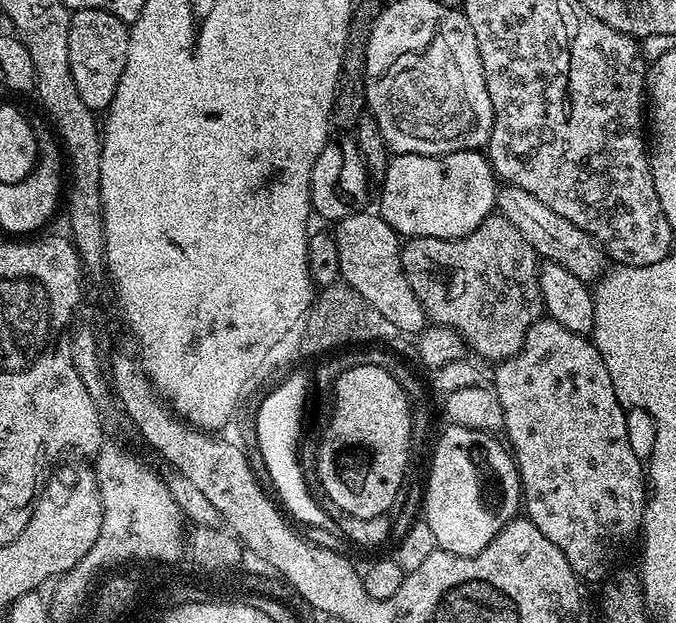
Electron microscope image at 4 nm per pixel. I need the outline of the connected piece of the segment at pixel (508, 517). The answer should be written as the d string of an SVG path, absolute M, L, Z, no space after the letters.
M449 423L447 427L436 444L436 452L431 453L430 471L427 473L428 493L424 496L422 516L428 521L430 530L434 530L439 551L473 556L482 551L508 523L517 519L522 508L520 473L516 470L511 451L503 443L500 445L491 431L454 423Z

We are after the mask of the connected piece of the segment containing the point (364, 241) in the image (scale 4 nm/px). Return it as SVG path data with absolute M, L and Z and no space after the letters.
M356 212L335 225L334 235L343 283L366 298L366 302L370 302L378 314L394 322L397 333L419 333L425 327L426 317L422 302L418 302L414 290L410 290L410 282L400 261L401 237L384 221L383 216L372 212Z

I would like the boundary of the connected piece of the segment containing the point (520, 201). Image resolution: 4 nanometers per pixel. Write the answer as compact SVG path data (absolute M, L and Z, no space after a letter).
M501 187L496 193L496 208L499 215L505 216L512 225L517 227L522 238L530 242L537 257L554 264L561 264L563 268L570 270L570 274L585 282L595 281L598 274L605 271L606 256L600 245L588 233L572 225L564 216L556 214L544 202L538 202L534 194L521 188Z

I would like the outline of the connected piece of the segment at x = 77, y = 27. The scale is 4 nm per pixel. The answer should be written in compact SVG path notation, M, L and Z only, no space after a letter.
M77 8L72 12L70 22L70 74L74 74L74 87L78 90L78 98L86 102L91 112L103 113L114 98L114 90L118 90L118 82L122 78L122 70L126 66L128 53L129 25L124 24L114 14L106 10L93 8Z

